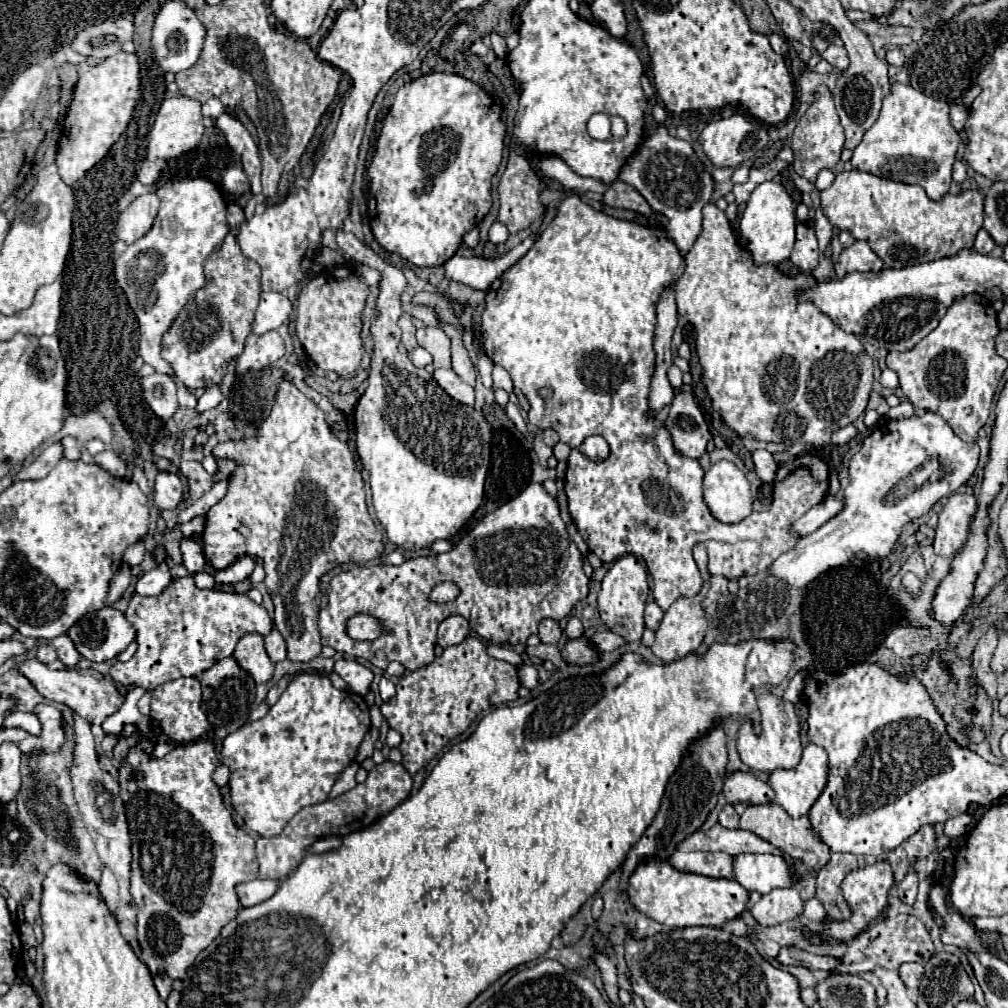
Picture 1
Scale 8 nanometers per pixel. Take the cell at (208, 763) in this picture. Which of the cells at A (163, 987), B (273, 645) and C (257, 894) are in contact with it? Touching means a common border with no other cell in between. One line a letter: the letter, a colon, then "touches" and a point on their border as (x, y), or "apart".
A: touches (164, 973)
B: apart
C: touches (236, 893)

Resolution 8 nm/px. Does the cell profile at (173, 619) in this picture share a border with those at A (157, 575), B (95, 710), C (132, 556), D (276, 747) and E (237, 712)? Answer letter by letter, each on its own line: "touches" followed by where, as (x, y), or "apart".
A: touches (153, 595)
B: touches (111, 679)
C: apart
D: apart
E: touches (214, 664)

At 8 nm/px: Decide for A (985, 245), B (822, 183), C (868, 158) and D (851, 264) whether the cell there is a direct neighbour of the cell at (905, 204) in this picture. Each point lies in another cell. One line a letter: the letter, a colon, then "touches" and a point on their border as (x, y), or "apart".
A: touches (975, 238)
B: touches (830, 185)
C: touches (901, 182)
D: touches (872, 250)

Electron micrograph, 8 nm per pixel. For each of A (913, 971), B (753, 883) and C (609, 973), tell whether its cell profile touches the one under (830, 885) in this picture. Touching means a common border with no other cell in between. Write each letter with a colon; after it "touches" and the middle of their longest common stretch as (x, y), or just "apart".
A: apart
B: apart
C: apart

